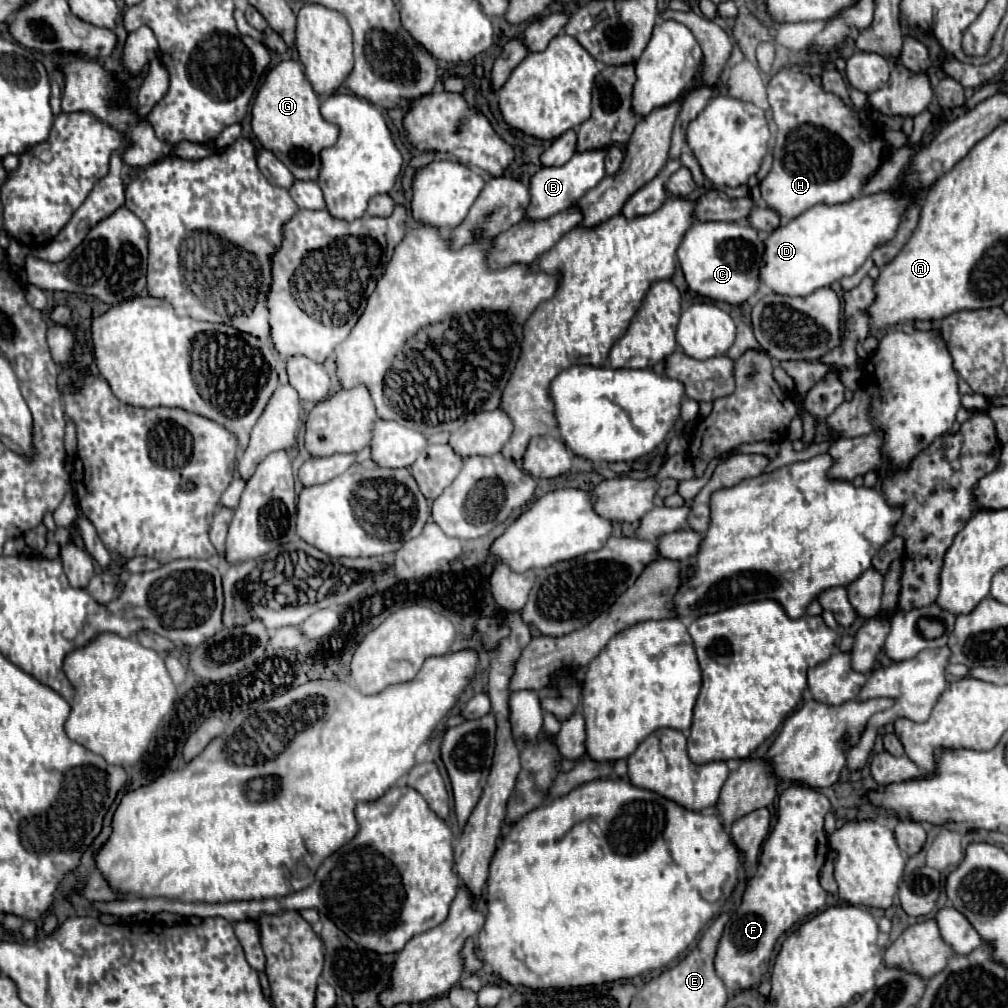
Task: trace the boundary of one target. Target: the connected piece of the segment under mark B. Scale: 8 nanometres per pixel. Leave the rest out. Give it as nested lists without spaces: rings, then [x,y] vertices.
[[[606,149],[576,151],[574,157],[562,167],[542,167],[530,179],[530,209],[526,211],[526,215],[534,219],[546,219],[576,205],[586,191],[590,191],[598,185],[598,181],[604,179],[604,159]]]

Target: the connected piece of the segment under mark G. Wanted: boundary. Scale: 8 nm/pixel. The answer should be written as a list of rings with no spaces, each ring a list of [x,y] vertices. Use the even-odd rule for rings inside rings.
[[[300,61],[276,65],[252,105],[252,129],[260,145],[272,151],[300,181],[314,181],[320,175],[320,151],[338,139],[338,125],[328,123],[320,113],[320,97],[304,75]]]

